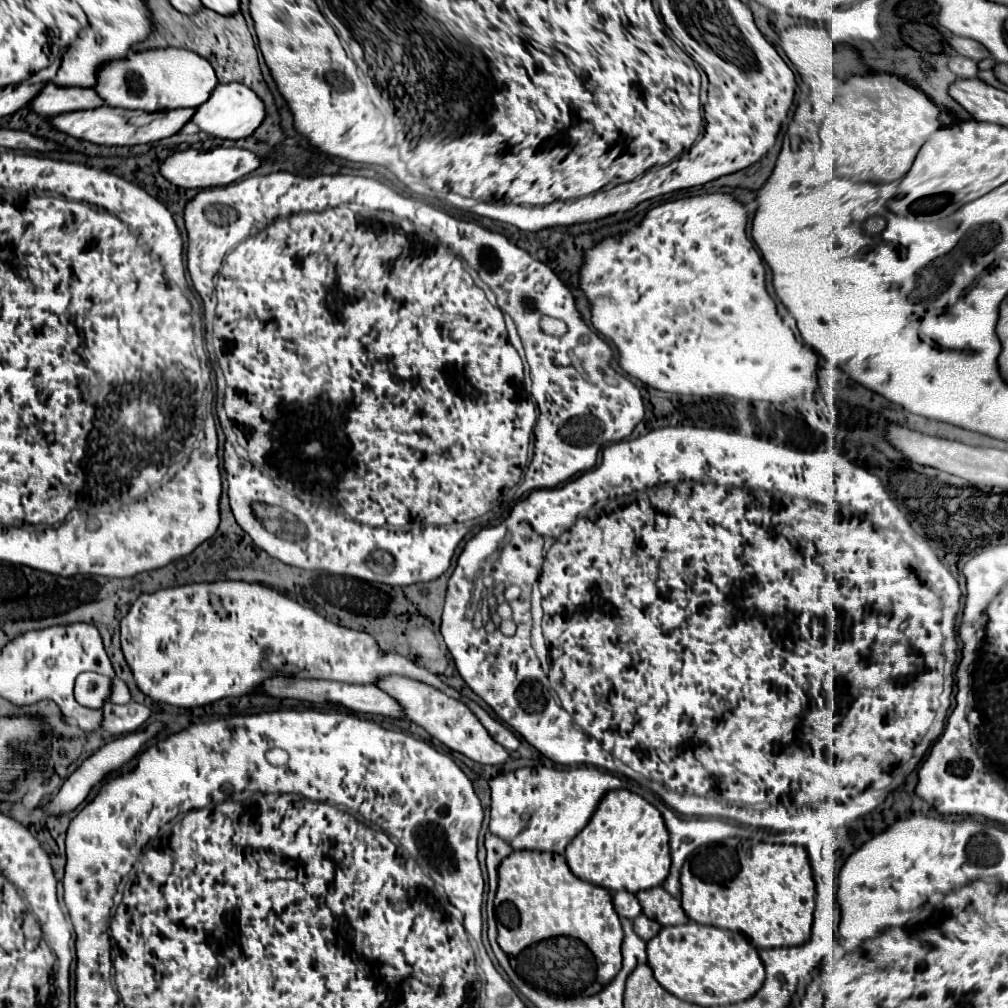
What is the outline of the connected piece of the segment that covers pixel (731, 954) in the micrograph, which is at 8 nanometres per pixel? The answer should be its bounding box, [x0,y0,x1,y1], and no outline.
[646,921,764,1007]

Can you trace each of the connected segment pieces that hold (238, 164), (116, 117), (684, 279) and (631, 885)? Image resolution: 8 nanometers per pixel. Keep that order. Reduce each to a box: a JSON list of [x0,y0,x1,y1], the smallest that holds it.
[[160,147,260,189],[50,107,196,145],[578,193,820,403],[566,789,670,893]]

